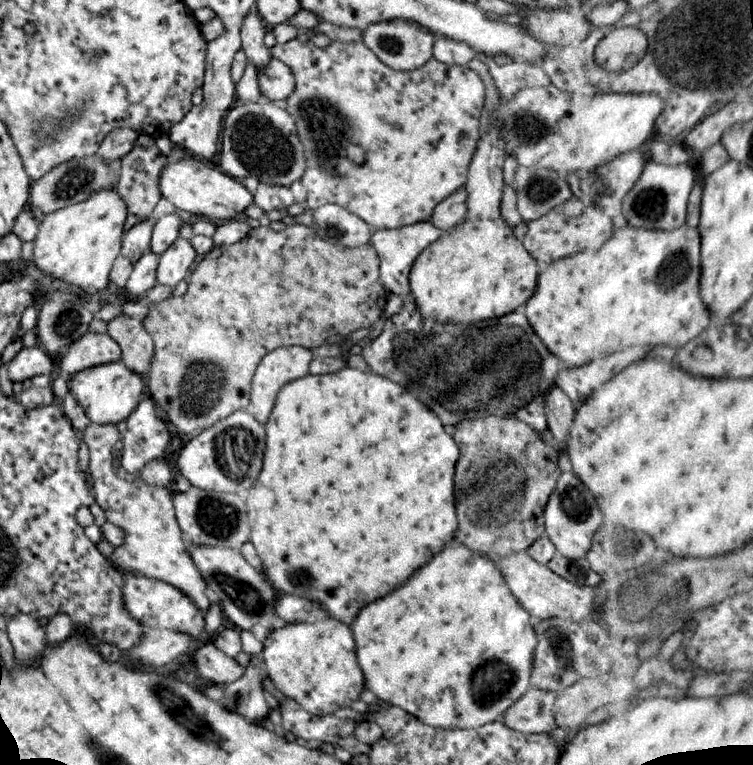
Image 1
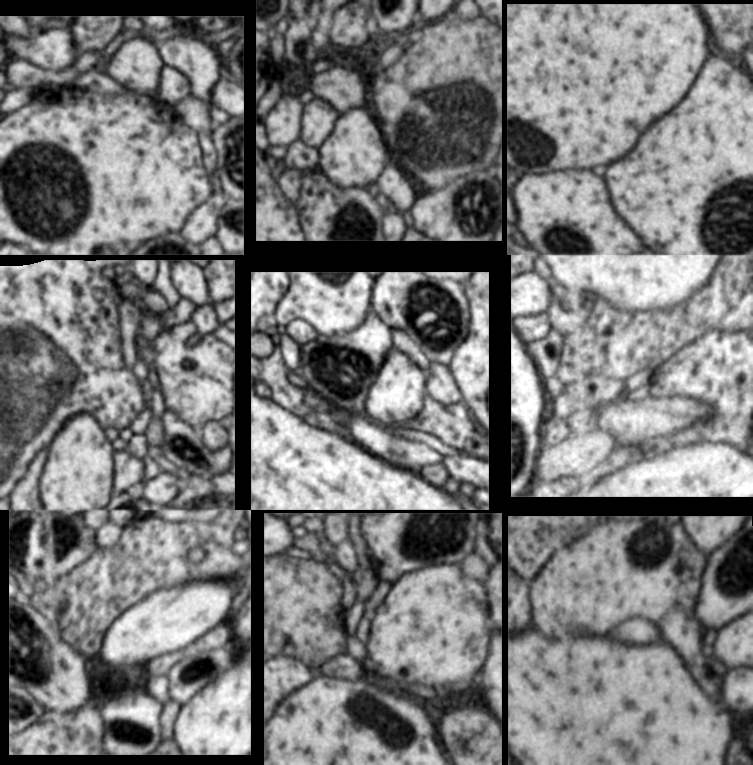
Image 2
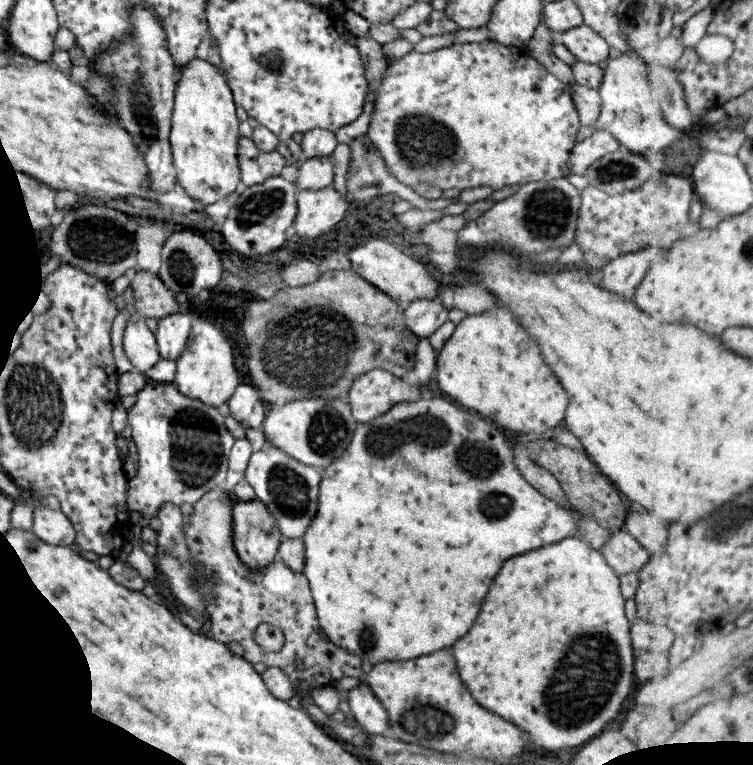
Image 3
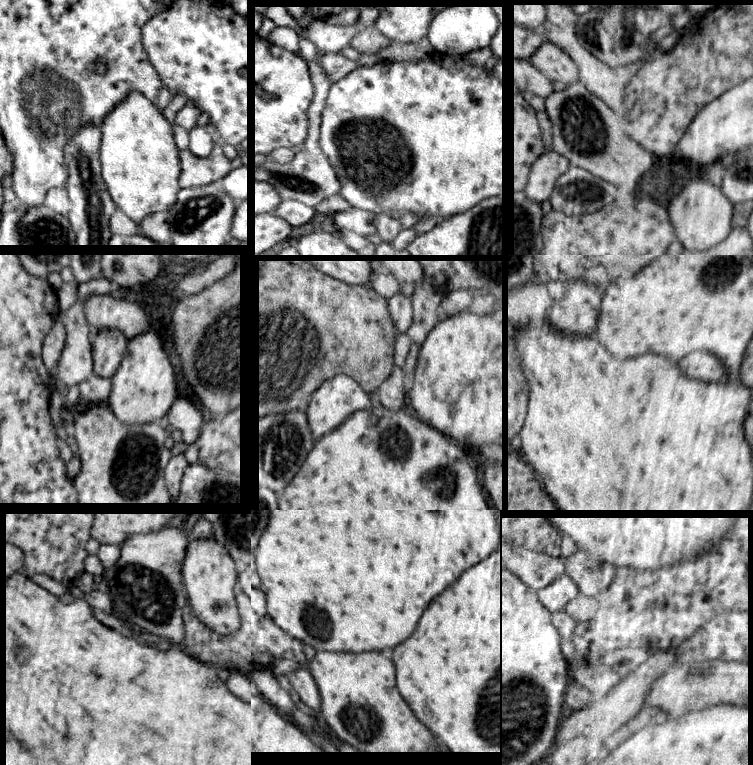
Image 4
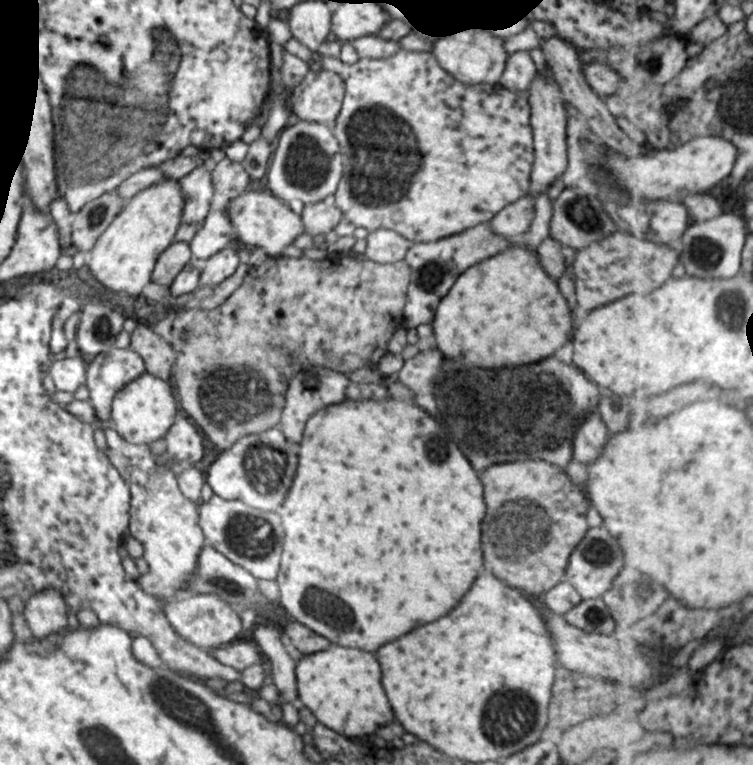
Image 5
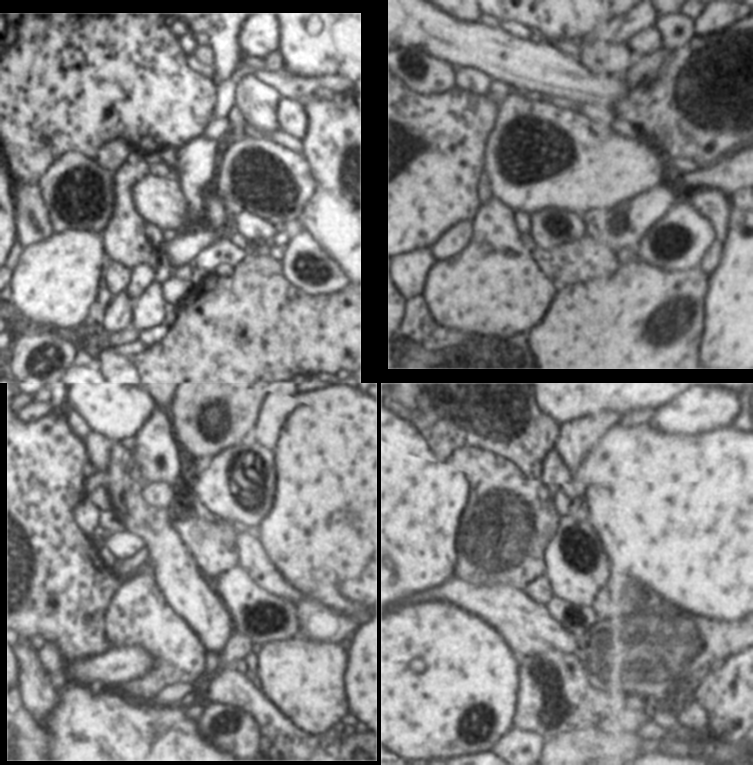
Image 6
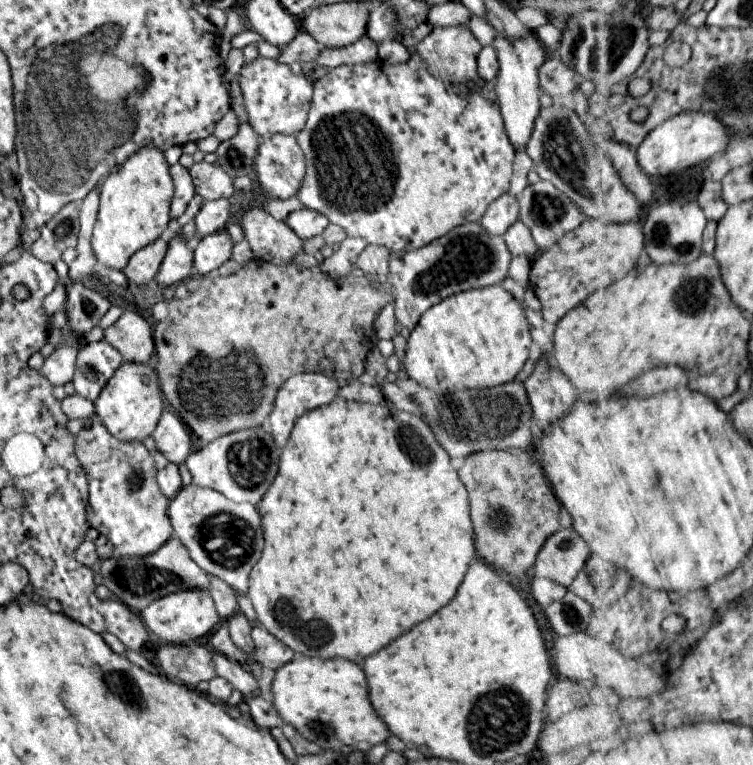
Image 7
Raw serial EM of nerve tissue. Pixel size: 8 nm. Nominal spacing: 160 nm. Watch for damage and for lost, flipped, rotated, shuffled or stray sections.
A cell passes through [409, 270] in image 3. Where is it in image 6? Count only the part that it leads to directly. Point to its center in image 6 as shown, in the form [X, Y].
[160, 201]

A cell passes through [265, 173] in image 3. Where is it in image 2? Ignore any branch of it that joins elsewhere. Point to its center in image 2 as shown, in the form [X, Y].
[128, 471]

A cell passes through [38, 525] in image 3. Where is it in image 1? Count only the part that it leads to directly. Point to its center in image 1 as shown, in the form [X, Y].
[28, 637]

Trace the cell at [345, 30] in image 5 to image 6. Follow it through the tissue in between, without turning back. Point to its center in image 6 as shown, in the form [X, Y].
[260, 36]

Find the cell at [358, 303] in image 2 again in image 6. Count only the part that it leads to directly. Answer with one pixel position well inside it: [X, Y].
[175, 571]

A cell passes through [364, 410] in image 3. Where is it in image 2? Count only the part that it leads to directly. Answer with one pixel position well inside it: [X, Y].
[277, 678]

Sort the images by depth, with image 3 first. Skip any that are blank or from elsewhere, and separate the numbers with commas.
3, 4, 2, 7, 5, 1, 6

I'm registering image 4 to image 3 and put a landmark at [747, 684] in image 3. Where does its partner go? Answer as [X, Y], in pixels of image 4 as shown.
[690, 702]

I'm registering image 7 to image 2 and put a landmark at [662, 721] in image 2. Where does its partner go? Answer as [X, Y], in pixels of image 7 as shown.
[696, 462]

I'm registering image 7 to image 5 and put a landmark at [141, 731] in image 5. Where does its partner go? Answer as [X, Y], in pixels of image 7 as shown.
[102, 727]

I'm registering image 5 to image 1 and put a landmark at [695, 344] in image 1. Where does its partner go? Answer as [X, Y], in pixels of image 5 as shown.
[741, 401]

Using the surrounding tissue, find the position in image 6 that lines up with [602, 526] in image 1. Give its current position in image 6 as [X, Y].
[610, 573]

